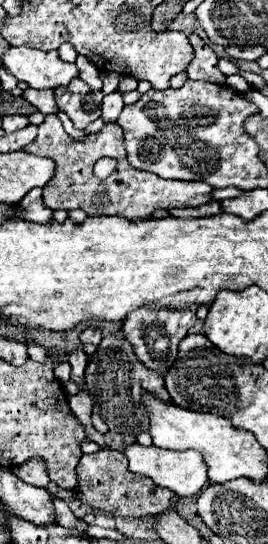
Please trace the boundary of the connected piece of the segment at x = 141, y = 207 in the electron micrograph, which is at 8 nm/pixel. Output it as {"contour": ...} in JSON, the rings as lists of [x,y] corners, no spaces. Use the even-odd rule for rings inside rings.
{"contour":[[[46,115],[38,125],[38,137],[24,147],[24,151],[32,155],[50,157],[56,163],[54,177],[44,185],[44,203],[50,209],[82,209],[90,217],[108,217],[118,215],[130,221],[150,219],[156,209],[172,209],[172,207],[196,207],[212,201],[212,187],[204,181],[172,181],[162,179],[158,175],[138,171],[126,161],[124,151],[124,132],[118,123],[104,125],[98,133],[90,133],[84,139],[72,139],[60,119],[56,115]],[[100,157],[116,157],[118,165],[108,179],[98,179],[92,173],[94,163]]]}

